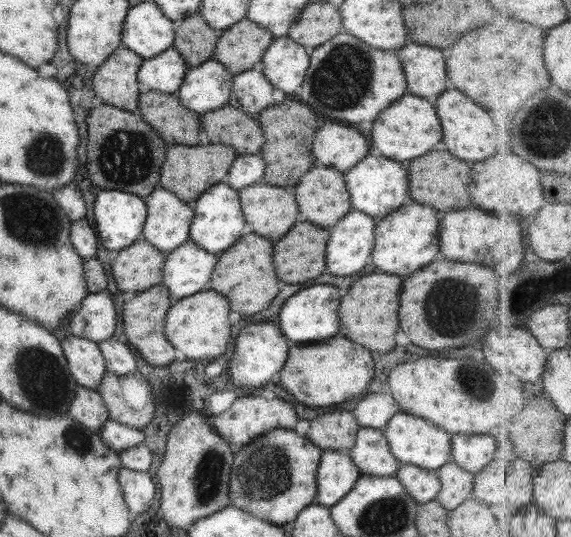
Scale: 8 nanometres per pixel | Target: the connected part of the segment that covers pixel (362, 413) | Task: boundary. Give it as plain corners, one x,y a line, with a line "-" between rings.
389,392
367,394
351,412
360,427
377,431
382,431
388,419
396,413
399,413
399,407

